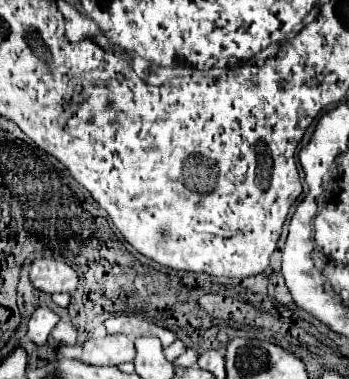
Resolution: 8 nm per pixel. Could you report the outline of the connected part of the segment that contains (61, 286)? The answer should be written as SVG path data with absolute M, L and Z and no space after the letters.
M36 259L30 265L30 281L44 293L72 293L78 285L78 275L70 265L56 259Z

